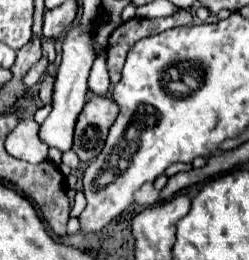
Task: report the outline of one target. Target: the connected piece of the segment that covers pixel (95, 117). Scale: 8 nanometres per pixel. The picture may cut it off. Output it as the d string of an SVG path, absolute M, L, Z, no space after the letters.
M93 96L85 104L85 108L77 118L75 140L73 140L73 152L79 156L79 160L83 162L93 160L101 152L107 132L115 122L117 114L119 114L119 108L109 98Z

